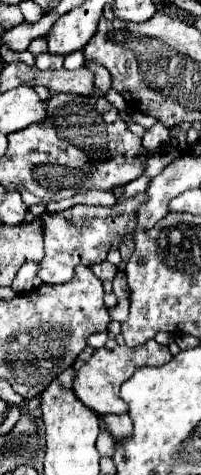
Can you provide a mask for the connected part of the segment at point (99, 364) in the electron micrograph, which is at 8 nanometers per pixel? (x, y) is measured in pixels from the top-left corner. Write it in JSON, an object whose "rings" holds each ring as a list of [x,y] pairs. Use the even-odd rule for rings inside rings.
{"rings":[[[147,341],[147,343],[137,347],[115,347],[115,349],[97,349],[93,353],[93,357],[83,363],[83,367],[79,369],[77,377],[75,377],[75,383],[73,383],[73,389],[75,389],[75,395],[87,405],[91,407],[95,413],[99,415],[123,415],[127,413],[129,405],[119,397],[119,387],[143,365],[153,365],[153,367],[159,367],[159,365],[165,365],[171,361],[171,353],[167,347],[159,345],[157,341]]]}

